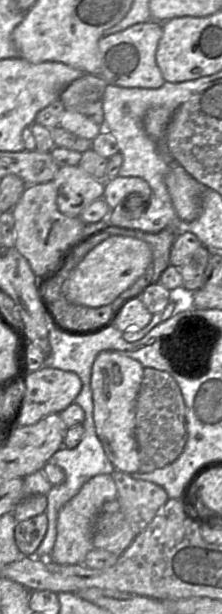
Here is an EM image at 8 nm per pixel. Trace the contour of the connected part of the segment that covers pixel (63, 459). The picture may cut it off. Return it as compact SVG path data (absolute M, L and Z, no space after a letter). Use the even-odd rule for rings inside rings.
M94 429L94 432L93 432L93 439L89 440L88 443L91 445L85 446L85 444L84 444L84 446L83 446L82 439L81 439L78 446L76 446L73 449L68 449L68 448L62 446L49 459L49 461L48 461L49 463L57 465L63 469L63 471L65 473L65 481L61 485L52 486L52 488L46 495L47 507L46 507L45 513L47 515L47 531L46 531L46 534L45 534L41 544L39 545L38 549L36 550L34 556L28 556L28 557L36 557L38 559L47 559L47 557L49 557L49 555L54 547L55 540L56 540L56 535L57 535L56 522L57 522L57 515L58 515L59 510L63 507L64 504L66 504L71 498L73 498L80 491L82 486L87 481L89 481L91 478L93 478L94 476L100 475L100 474L111 474L112 475L113 472L116 470L114 465L109 460L109 458L107 457L107 455L104 451L103 445L97 436L96 429Z

